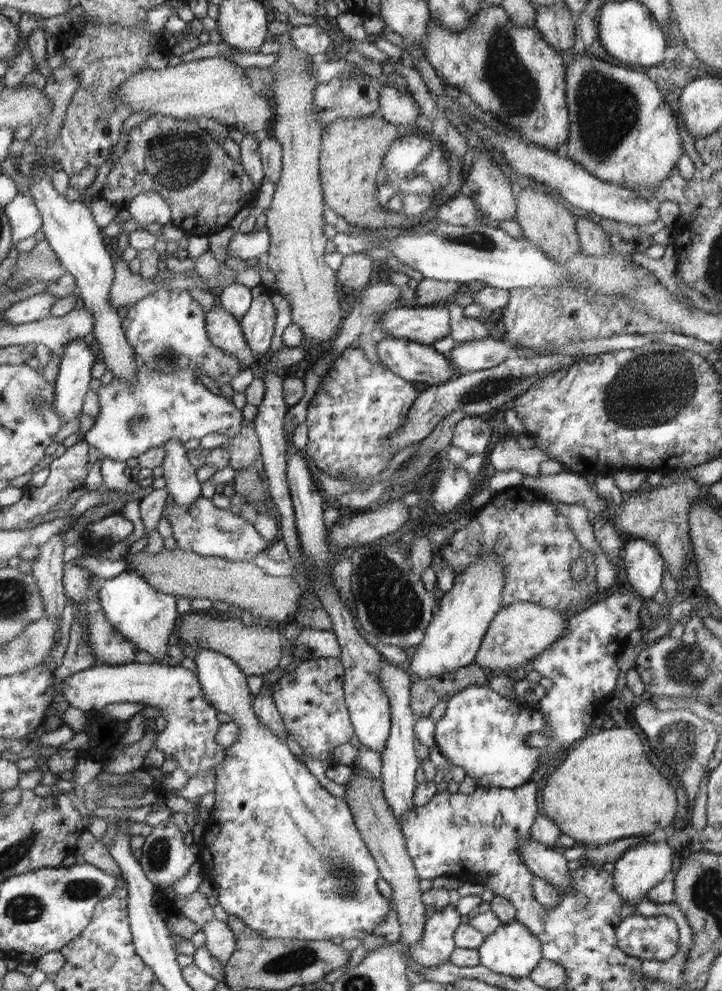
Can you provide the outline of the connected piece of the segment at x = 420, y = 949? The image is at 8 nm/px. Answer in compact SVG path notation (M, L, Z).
M455 897L450 904L447 904L442 910L436 912L425 922L424 934L418 944L410 947L410 957L414 963L422 965L424 968L436 967L442 963L450 961L452 952L457 948L454 942L454 932L462 924L460 922L461 914L455 909Z

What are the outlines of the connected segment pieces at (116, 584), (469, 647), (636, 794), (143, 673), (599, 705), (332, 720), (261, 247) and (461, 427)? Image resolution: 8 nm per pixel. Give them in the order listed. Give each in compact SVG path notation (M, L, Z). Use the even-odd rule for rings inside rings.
M130 570L124 571L110 580L104 580L99 590L98 596L102 612L104 612L105 618L112 623L112 626L115 626L115 629L122 634L125 640L131 640L139 651L149 652L154 658L162 660L168 652L164 648L168 645L166 640L172 634L172 628L175 628L174 622L178 618L174 595L170 596L170 594L164 594L161 591L156 592L156 588L146 578Z
M497 554L481 556L473 566L456 575L452 588L442 596L435 609L438 614L432 617L426 627L425 638L405 664L405 669L414 680L441 676L442 673L476 662L480 642L484 641L492 619L502 609L504 588L503 564Z
M608 724L600 734L586 736L576 750L552 772L542 789L542 812L553 820L563 834L571 836L579 845L597 847L615 840L648 836L656 828L672 824L676 816L676 792L662 780L660 772L648 762L642 750L642 740L634 730Z
M136 662L118 666L96 664L92 668L67 676L63 681L54 681L54 690L63 696L69 706L87 712L100 711L106 705L119 702L139 702L147 704L148 707L158 707L161 710L160 716L165 716L167 722L164 732L159 733L154 739L154 748L166 757L174 756L178 760L178 768L185 770L189 778L197 774L205 775L207 773L214 777L217 766L225 761L226 749L218 745L215 736L222 724L216 719L218 710L202 694L201 683L196 674L180 664L174 662L169 665L160 662L156 664Z
M612 592L602 602L588 606L578 614L565 614L567 631L554 644L537 654L527 668L537 670L541 676L550 678L553 685L538 701L539 710L545 718L545 728L549 730L525 736L524 744L541 750L541 762L548 762L562 746L584 738L588 730L593 730L592 720L604 710L618 686L620 669L616 660L629 645L630 632L639 628L642 617L638 615L644 608L642 598L634 592L620 594Z
M339 656L313 658L296 662L280 681L271 685L272 698L289 734L304 751L308 752L313 759L322 761L326 767L331 763L331 752L336 747L355 741L353 723L349 717L348 704L345 702L344 676L345 665Z
M268 229L243 233L235 232L228 244L228 254L232 258L240 258L246 261L248 258L259 258L267 255L270 246L270 235Z
M465 416L456 425L451 444L469 454L483 454L490 444L490 434L486 417Z

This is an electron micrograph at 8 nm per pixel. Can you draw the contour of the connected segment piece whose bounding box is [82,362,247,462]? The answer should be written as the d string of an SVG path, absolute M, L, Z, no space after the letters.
M139 362L137 369L137 382L122 384L121 380L114 378L110 384L97 388L99 396L99 413L93 426L82 437L89 446L97 448L102 457L112 458L126 462L131 458L138 458L147 450L155 446L163 446L168 439L177 438L183 443L192 438L205 437L210 433L222 433L228 436L236 436L247 423L242 410L234 408L225 397L212 394L208 388L198 379L195 373L189 370L177 370L168 374L150 370Z

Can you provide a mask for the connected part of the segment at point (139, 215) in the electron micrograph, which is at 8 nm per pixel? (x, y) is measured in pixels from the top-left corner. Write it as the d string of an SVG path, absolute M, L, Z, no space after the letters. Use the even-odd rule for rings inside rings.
M144 192L135 196L126 209L130 212L132 220L138 222L138 226L146 229L148 224L170 223L172 218L169 202L157 192Z

